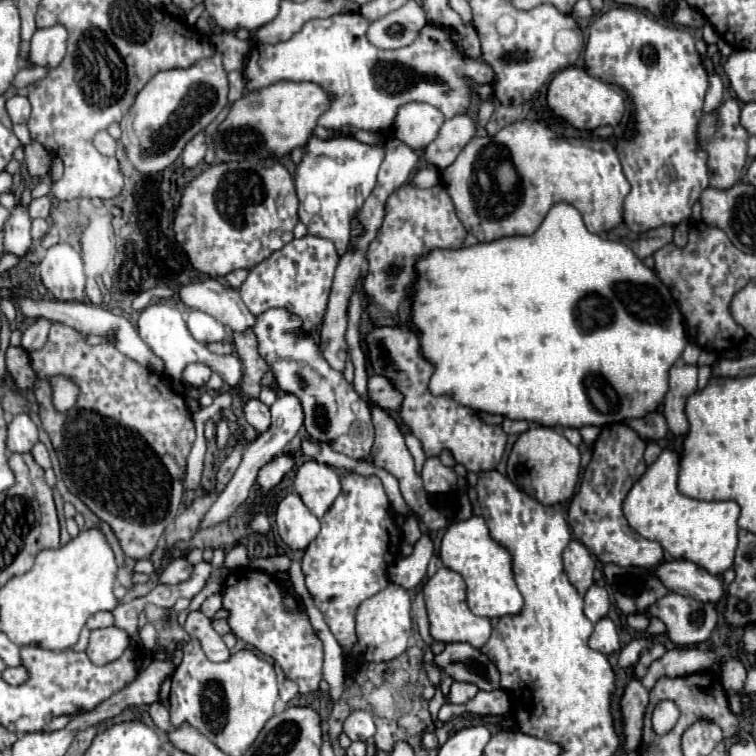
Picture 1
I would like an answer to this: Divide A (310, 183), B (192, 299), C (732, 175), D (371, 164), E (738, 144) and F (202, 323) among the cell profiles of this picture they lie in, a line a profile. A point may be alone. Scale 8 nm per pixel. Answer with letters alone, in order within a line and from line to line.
A D
B
C E
F

